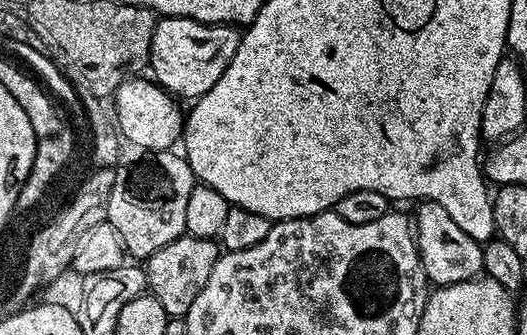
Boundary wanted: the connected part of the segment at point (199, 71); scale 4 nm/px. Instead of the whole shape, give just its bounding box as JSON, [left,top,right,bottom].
[149,17,240,98]

